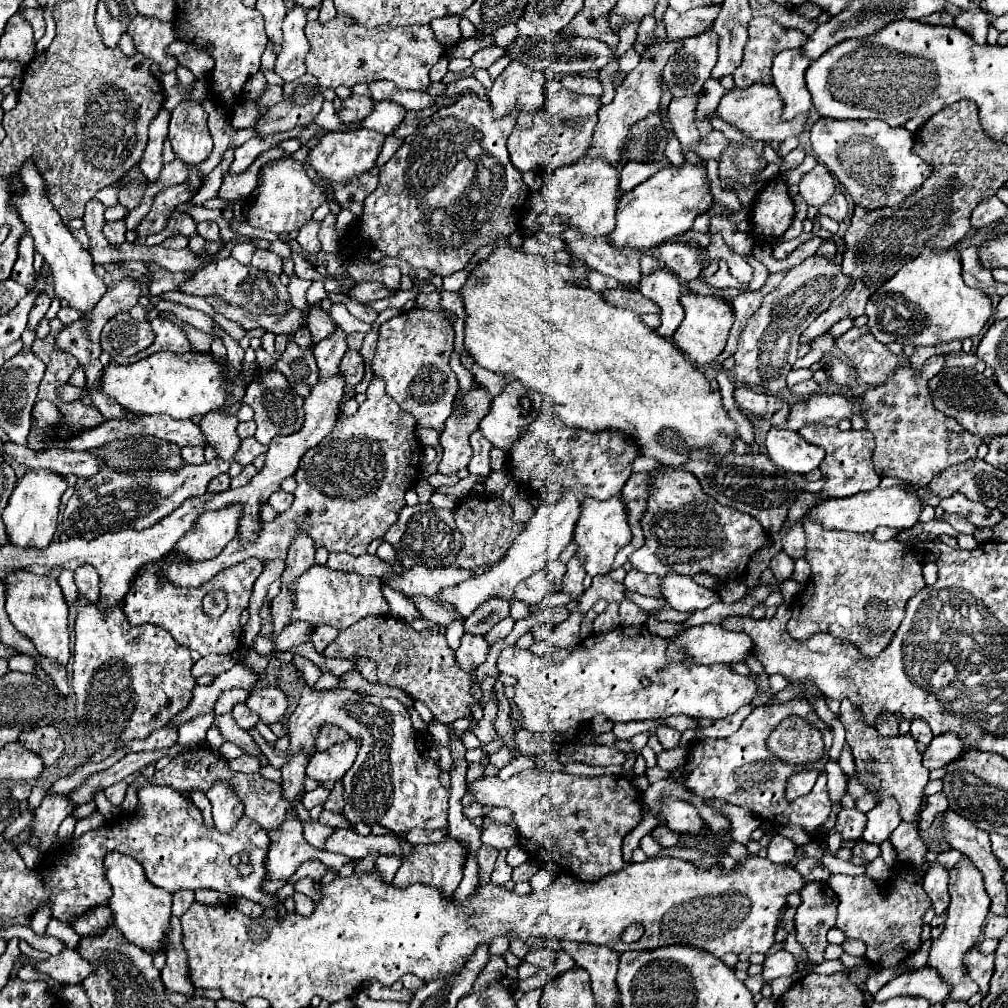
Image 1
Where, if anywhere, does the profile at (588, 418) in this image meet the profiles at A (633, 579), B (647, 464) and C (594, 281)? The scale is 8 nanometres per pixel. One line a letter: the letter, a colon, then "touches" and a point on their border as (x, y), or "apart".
A: apart
B: touches (653, 458)
C: touches (592, 289)

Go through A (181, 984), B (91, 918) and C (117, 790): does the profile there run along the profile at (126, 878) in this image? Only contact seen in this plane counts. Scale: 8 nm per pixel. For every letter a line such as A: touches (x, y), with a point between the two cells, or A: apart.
A: touches (167, 934)
B: touches (111, 914)
C: apart

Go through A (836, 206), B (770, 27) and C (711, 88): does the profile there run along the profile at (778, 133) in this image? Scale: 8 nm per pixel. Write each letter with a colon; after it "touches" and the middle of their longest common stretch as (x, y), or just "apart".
A: apart
B: touches (753, 84)
C: touches (720, 101)

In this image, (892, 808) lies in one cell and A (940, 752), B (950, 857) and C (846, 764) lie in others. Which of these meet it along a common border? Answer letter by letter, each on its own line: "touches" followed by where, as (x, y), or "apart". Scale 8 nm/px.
A: apart
B: apart
C: apart

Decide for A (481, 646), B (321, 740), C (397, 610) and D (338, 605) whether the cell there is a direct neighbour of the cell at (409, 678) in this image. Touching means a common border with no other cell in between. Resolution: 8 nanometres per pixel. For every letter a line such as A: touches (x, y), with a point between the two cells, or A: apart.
A: touches (476, 667)
B: apart
C: touches (399, 619)
D: touches (362, 619)

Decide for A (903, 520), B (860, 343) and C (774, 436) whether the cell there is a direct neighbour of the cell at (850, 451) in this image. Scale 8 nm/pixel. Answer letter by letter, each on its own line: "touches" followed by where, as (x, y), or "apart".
A: touches (851, 494)
B: apart
C: touches (815, 445)

